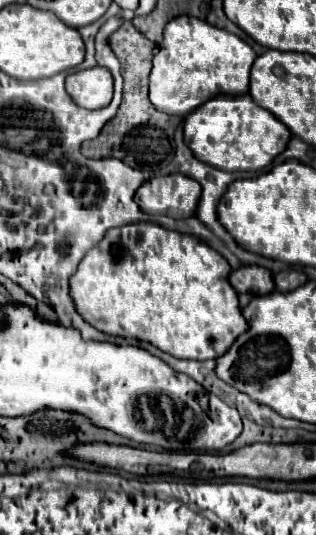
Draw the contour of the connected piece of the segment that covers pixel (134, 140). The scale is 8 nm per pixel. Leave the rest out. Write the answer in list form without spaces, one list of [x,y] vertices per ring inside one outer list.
[[[124,22],[112,36],[110,36],[110,46],[116,54],[116,58],[122,64],[122,78],[124,78],[124,96],[122,104],[118,108],[118,114],[104,124],[100,134],[82,144],[82,154],[86,158],[118,158],[124,160],[128,166],[136,170],[146,170],[146,172],[160,172],[174,156],[174,124],[178,126],[182,118],[178,116],[168,116],[152,106],[148,100],[148,74],[152,68],[152,58],[158,52],[158,46],[144,38],[132,22]]]

